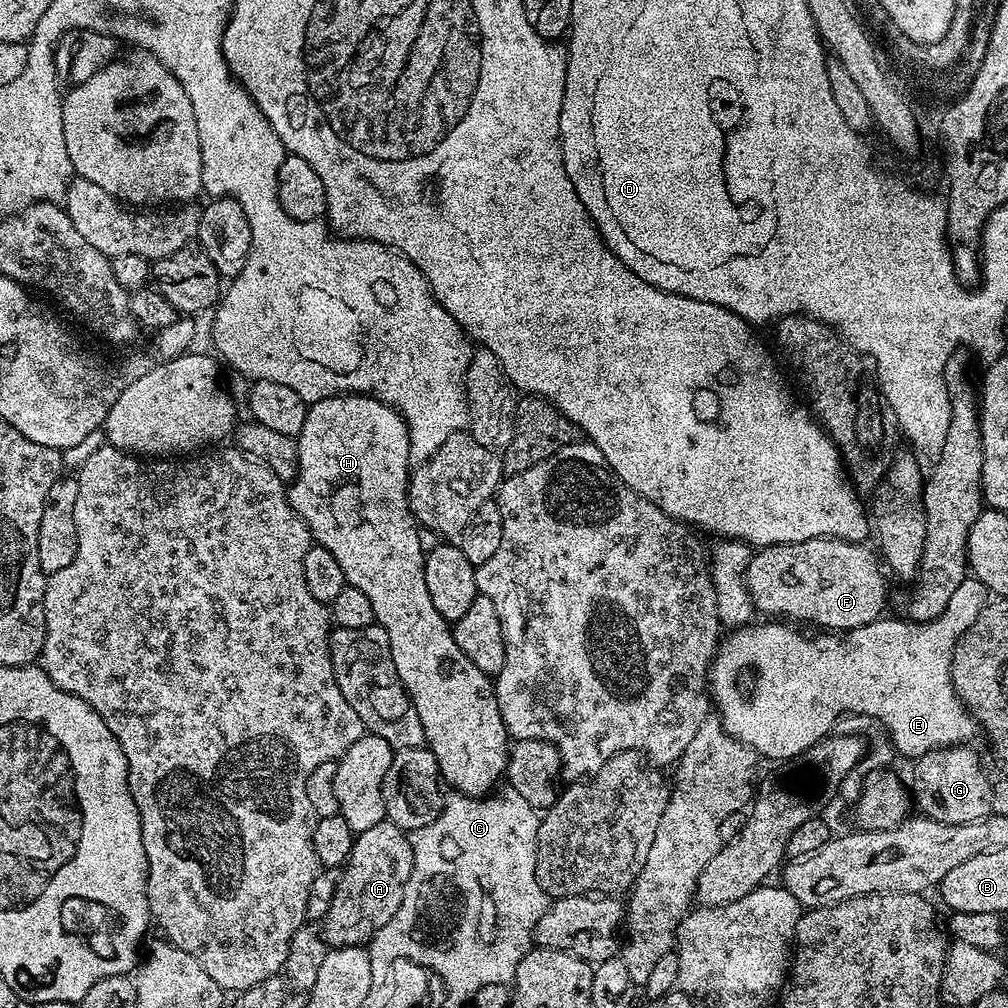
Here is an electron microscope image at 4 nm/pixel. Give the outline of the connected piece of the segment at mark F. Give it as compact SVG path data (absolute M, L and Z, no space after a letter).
M819 536L793 544L772 544L752 553L752 560L744 577L750 590L753 609L757 613L765 612L768 618L783 618L788 622L805 620L808 624L817 624L820 630L846 632L849 628L866 626L881 619L884 599L888 588L884 585L882 560L875 551L868 549L864 542L836 540L832 536Z

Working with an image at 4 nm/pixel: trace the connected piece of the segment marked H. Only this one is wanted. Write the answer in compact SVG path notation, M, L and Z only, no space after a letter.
M341 394L338 396L327 396L318 402L308 405L306 422L302 422L300 435L295 437L296 453L298 454L298 466L296 467L296 478L287 485L288 501L298 515L304 519L306 526L312 532L312 539L315 543L321 544L330 554L334 554L334 559L338 561L338 566L342 566L342 574L347 587L362 590L366 598L370 598L370 606L374 606L376 624L383 628L388 634L388 645L394 658L394 666L398 670L398 678L404 684L404 689L408 691L408 697L412 699L414 710L418 710L418 718L422 718L422 730L424 731L424 742L427 748L434 754L434 758L440 767L440 775L443 783L449 789L455 790L461 796L475 796L484 798L493 791L496 779L505 775L508 767L508 750L510 747L510 737L506 726L502 722L502 714L498 710L496 701L496 690L493 681L462 650L458 650L458 642L454 642L449 621L434 610L434 602L430 602L430 593L426 590L426 574L424 573L424 558L426 555L425 545L420 545L421 529L412 516L412 511L408 505L408 478L410 475L410 438L408 437L408 427L400 416L400 413L388 404L383 404L380 400L375 400L372 396L363 394Z

